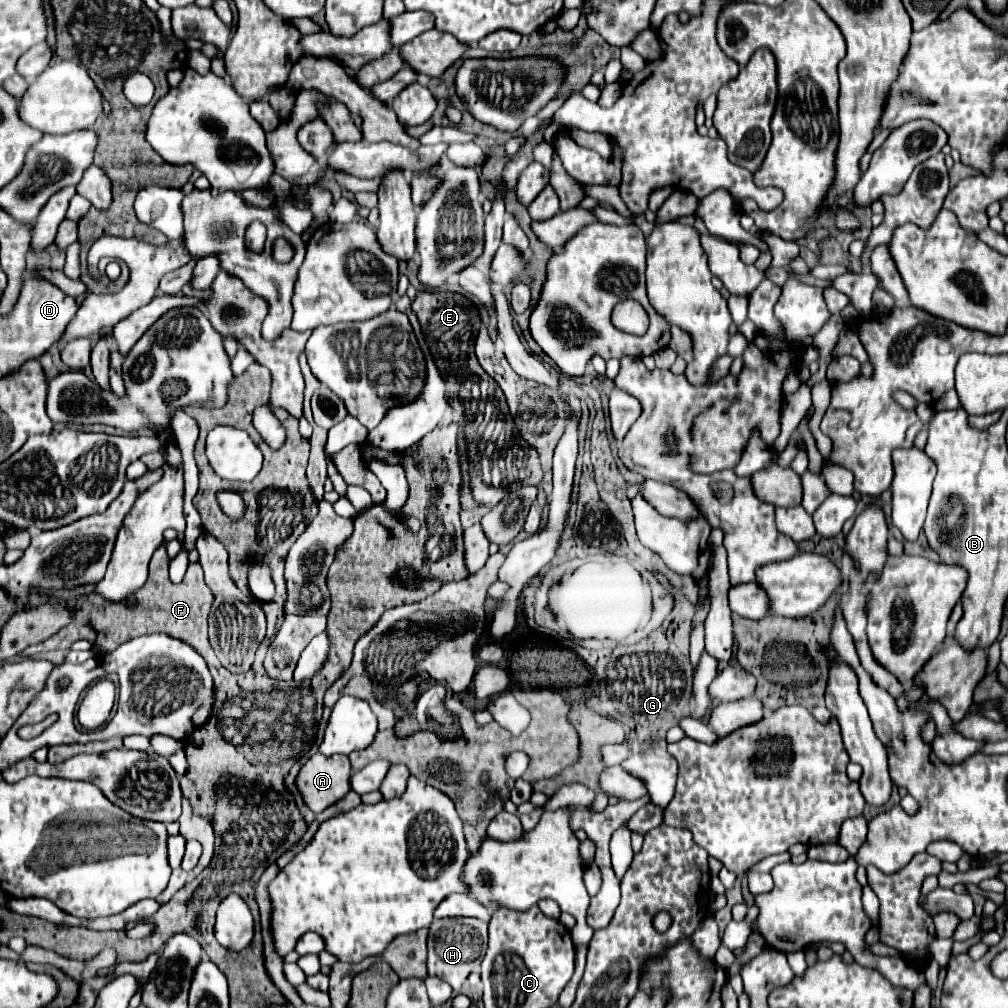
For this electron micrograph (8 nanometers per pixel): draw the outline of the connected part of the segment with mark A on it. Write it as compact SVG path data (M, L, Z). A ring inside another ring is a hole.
M316 753L304 763L296 785L314 813L322 813L350 791L350 759L346 755L326 757Z

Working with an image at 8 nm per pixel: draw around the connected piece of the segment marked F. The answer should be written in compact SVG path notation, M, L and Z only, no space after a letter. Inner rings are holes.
M160 545L160 549L156 549L154 559L150 563L148 581L132 595L132 605L116 605L112 601L104 601L104 597L100 597L94 591L78 597L76 601L68 601L66 605L72 605L72 611L74 611L72 623L66 625L64 629L60 629L60 633L54 633L48 641L40 643L36 647L36 653L52 651L52 649L70 649L72 643L78 639L88 639L94 647L98 647L102 651L112 651L118 645L122 645L124 641L130 641L138 635L164 631L164 633L184 639L186 643L196 647L196 651L208 661L208 667L214 677L214 685L218 687L220 693L230 687L230 681L234 685L234 675L216 659L216 655L210 647L210 641L208 641L208 615L210 615L210 607L212 607L212 591L204 583L202 567L198 563L192 563L186 571L184 581L178 585L172 583L168 579L168 555L166 555L164 545Z

